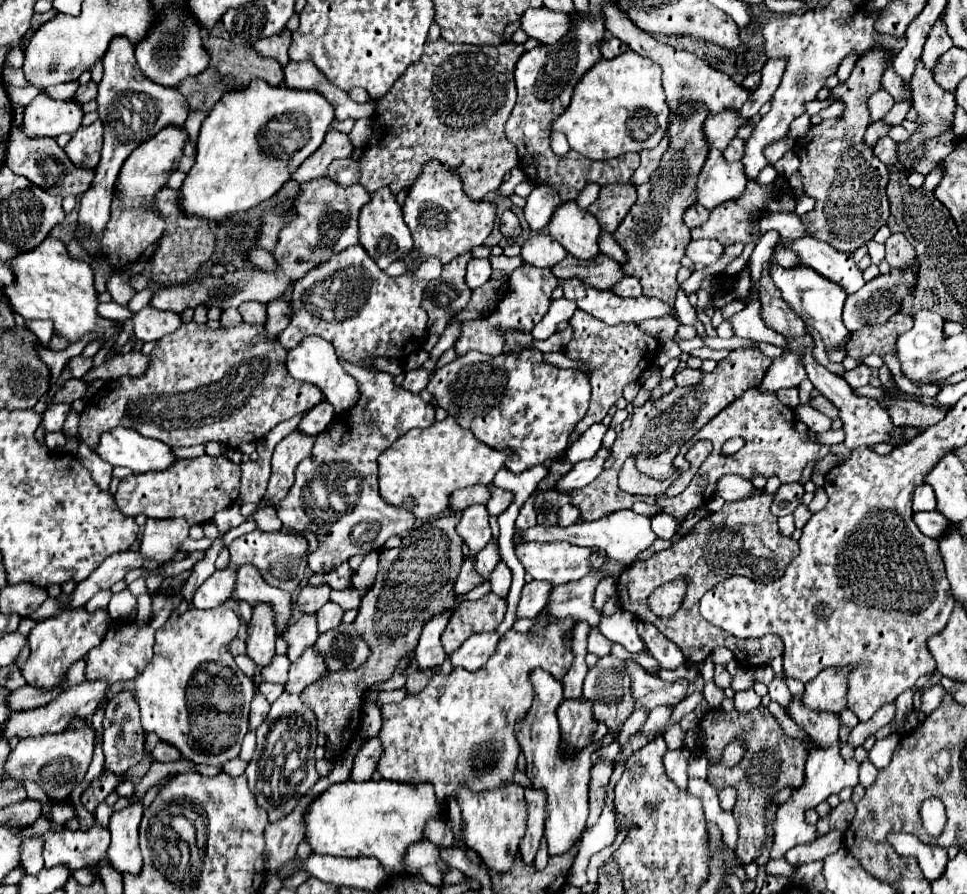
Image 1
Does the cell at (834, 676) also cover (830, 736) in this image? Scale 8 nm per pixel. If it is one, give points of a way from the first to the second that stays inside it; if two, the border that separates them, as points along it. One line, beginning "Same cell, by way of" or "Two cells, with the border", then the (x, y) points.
Two cells, with the border (800, 697), (805, 707), (821, 711), (830, 711), (831, 713), (834, 713), (838, 716)

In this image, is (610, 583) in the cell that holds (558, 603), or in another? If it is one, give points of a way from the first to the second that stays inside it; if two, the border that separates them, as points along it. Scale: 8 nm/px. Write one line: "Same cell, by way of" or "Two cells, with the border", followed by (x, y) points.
Two cells, with the border (602, 613), (596, 611), (592, 605), (594, 594), (601, 581), (612, 577)

